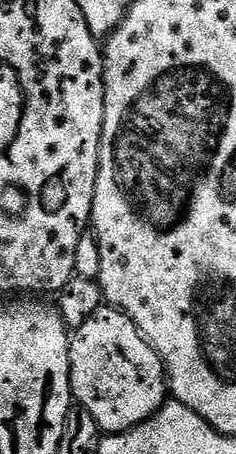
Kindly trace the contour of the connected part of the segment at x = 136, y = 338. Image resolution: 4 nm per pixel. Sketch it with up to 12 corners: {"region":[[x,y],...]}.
{"region":[[102,305],[69,344],[74,400],[105,435],[167,402],[165,364]]}

